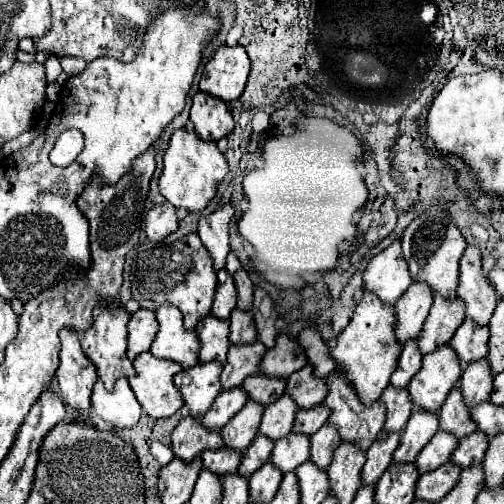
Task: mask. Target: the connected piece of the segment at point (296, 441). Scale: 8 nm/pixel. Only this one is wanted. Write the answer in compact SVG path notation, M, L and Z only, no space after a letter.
M290 432L286 438L280 438L272 450L270 460L282 470L296 470L302 462L310 458L310 436Z

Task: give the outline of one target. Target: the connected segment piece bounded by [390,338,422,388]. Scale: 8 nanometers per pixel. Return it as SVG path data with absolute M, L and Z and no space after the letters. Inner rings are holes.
M410 338L408 342L404 342L400 360L398 360L398 368L390 378L390 384L396 388L406 388L412 380L412 376L420 370L422 366L422 352L418 348L418 338Z

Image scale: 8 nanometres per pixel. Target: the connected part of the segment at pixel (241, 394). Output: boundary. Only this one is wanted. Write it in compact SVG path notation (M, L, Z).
M242 386L224 390L224 392L214 400L212 408L204 414L202 424L204 424L208 430L220 430L246 402L248 402L248 396L246 396L246 392L242 390Z

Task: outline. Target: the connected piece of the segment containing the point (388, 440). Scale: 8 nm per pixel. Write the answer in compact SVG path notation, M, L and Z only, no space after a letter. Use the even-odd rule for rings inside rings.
M380 430L378 438L372 442L372 446L366 450L366 464L362 468L362 484L376 484L384 470L392 462L392 454L400 444L400 434L388 434L386 430Z

